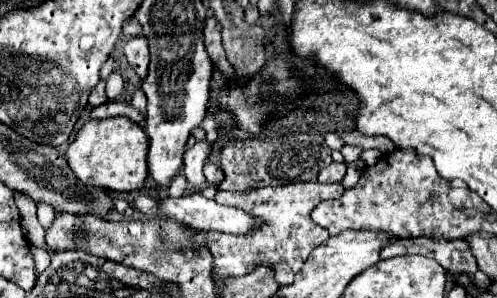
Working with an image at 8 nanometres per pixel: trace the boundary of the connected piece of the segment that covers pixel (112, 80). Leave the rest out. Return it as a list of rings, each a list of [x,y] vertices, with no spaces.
[[[114,72],[108,77],[108,82],[106,82],[106,96],[110,98],[110,100],[116,100],[118,96],[121,96],[124,89],[124,81],[122,76]]]

